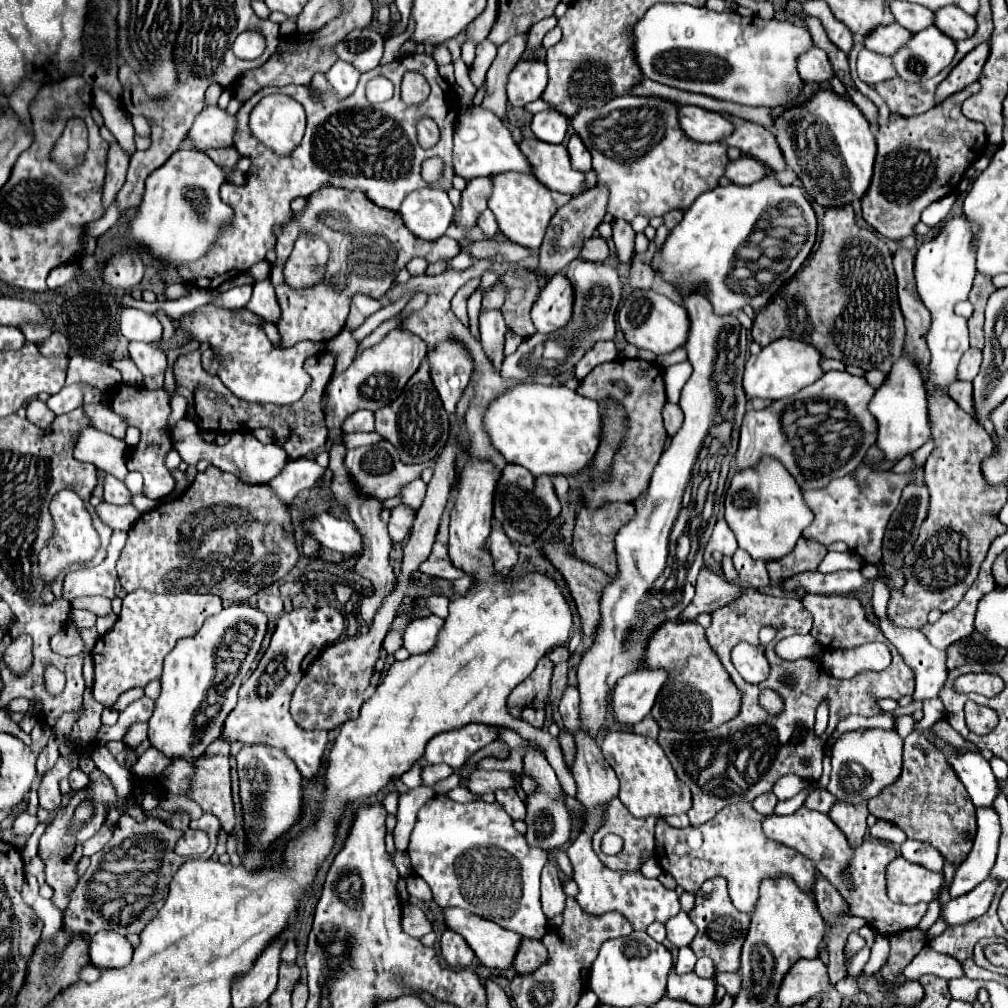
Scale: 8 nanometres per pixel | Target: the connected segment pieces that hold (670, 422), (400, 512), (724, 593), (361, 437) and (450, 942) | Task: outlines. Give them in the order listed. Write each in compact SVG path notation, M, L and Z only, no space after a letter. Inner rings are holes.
M665 403L663 407L663 421L665 421L665 429L667 429L667 435L673 437L681 423L683 423L683 415L681 415L681 409L679 405L673 405L673 403Z
M399 505L395 509L391 509L391 519L389 519L389 535L395 543L405 541L405 537L409 535L411 527L413 527L413 519L415 519L415 511L411 507Z
M703 565L699 571L699 579L697 579L697 593L695 593L693 601L683 609L679 619L693 621L693 619L697 619L699 613L705 613L705 611L713 613L715 609L729 605L739 595L741 595L739 583L729 583L727 579L711 573Z
M351 433L343 435L343 445L347 449L361 447L361 445L371 445L371 443L377 443L377 441L381 441L381 437L377 433Z
M445 929L445 933L441 935L441 955L451 967L457 967L457 969L469 967L475 959L475 953L467 945L467 941L451 929Z

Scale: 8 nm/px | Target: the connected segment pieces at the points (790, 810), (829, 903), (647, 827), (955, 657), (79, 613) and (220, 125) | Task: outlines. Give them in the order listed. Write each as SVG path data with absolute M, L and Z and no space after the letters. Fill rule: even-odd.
M811 785L811 787L807 787L807 789L803 789L803 791L799 793L799 795L795 795L795 797L791 797L791 799L787 799L787 801L779 801L779 803L775 805L773 814L776 815L793 814L795 811L797 811L797 809L799 809L799 807L801 807L801 805L803 805L803 801L805 801L805 797L809 795L809 791L811 791L813 787L815 787L815 785Z
M817 875L813 895L815 895L821 917L831 927L827 929L827 935L825 935L829 954L827 970L831 985L836 985L838 981L847 976L844 955L847 937L849 933L857 931L857 927L863 927L865 921L849 913L845 899L837 895L837 891L821 875Z
M615 797L615 799L609 801L607 809L603 811L603 821L601 821L601 827L599 827L601 831L593 835L593 849L595 849L597 857L599 857L609 869L615 869L615 871L619 871L619 869L639 869L641 863L643 863L645 859L649 859L651 853L655 851L655 837L653 837L655 825L657 825L657 817L637 819L637 817L629 815L629 811L625 811L625 805ZM605 833L615 833L615 835L619 835L619 837L623 839L623 851L621 851L621 853L609 857L609 855L605 855L605 853L601 851L599 843L601 843L601 839L603 839Z
M973 631L969 639L961 639L961 643L953 643L953 647L947 649L947 669L955 669L965 663L977 663L985 669L997 665L1005 657L1007 649L997 647L995 643L989 643L979 631Z
M73 609L71 611L71 623L73 623L73 627L75 629L91 629L93 625L95 625L95 615L91 613L91 611L87 611L87 609Z
M205 107L189 129L191 147L197 151L205 151L209 147L233 147L235 129L235 115L229 115L219 107Z

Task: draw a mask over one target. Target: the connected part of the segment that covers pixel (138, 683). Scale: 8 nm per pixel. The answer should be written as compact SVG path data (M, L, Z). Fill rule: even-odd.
M133 591L123 599L123 609L109 633L99 637L95 643L95 653L91 651L93 663L95 663L95 685L93 685L93 697L103 705L103 707L113 707L115 701L119 699L121 693L133 687L145 687L149 681L161 677L161 665L165 655L175 647L175 643L183 637L193 637L201 629L203 621L215 613L219 613L221 599L217 595L199 595L199 593L177 593L177 595L153 595L149 591Z

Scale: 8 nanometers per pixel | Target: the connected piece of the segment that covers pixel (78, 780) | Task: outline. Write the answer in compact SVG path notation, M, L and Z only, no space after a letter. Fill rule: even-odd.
M73 769L71 775L69 775L69 785L73 791L79 791L79 789L85 789L89 785L89 775L83 773L81 769Z

